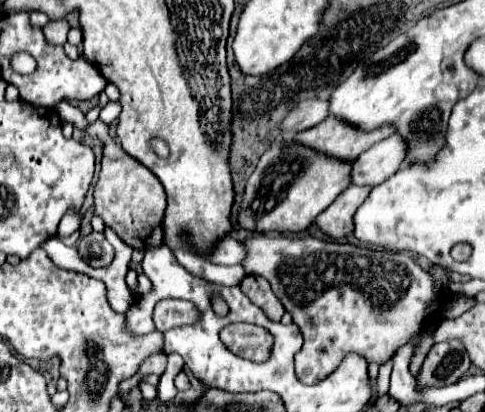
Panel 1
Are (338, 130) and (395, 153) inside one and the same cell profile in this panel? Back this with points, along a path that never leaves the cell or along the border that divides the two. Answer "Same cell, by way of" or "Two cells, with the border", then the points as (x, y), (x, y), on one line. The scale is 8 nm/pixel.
Two cells, with the border (352, 162), (375, 143), (394, 134)

